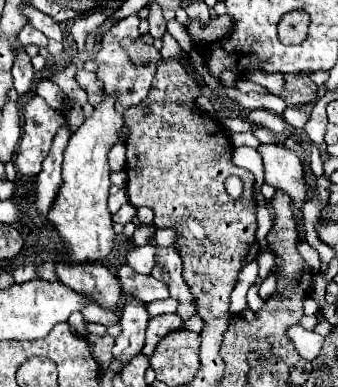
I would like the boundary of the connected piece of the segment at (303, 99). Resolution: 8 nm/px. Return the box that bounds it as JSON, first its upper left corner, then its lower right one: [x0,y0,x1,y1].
[281,74,319,106]

